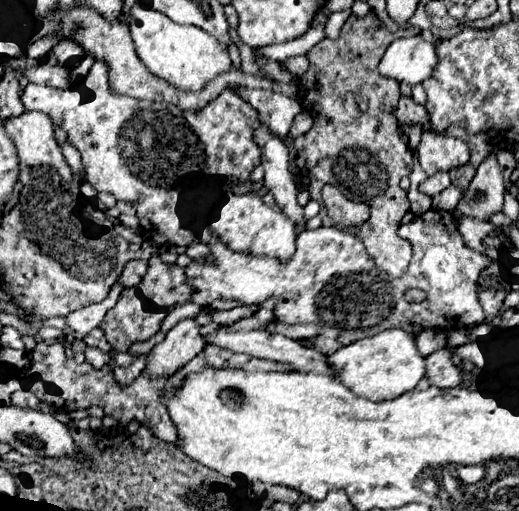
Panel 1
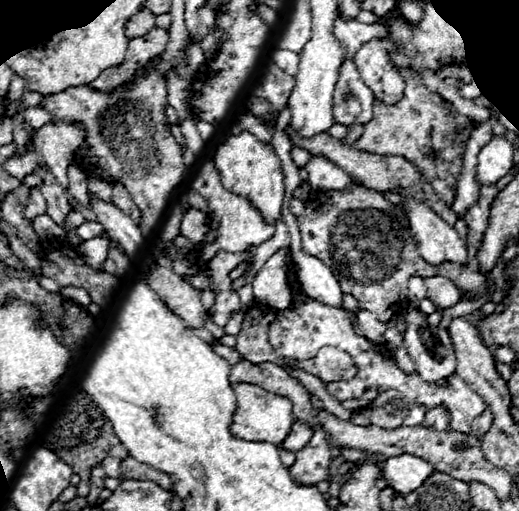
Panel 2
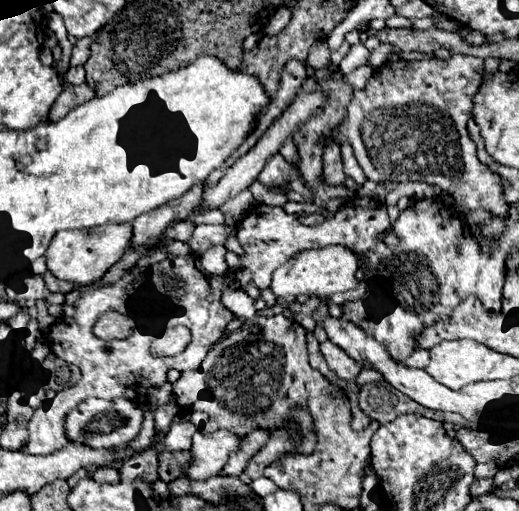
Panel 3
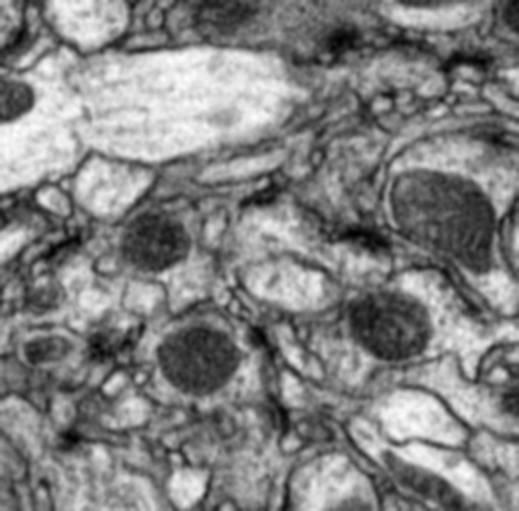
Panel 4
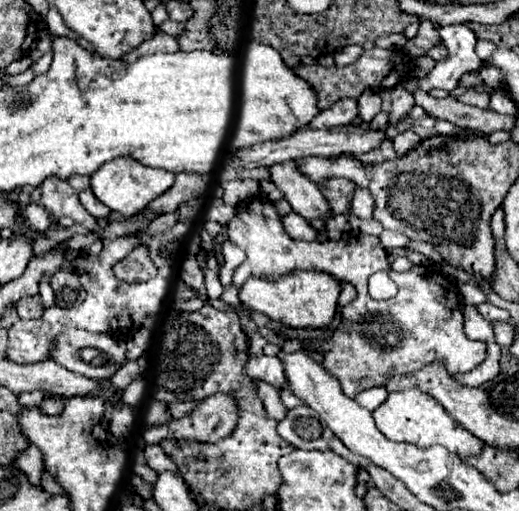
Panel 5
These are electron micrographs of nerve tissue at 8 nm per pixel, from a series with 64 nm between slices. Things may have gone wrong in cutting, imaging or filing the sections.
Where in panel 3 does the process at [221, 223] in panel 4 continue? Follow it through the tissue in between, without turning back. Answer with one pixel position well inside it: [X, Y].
[214, 262]

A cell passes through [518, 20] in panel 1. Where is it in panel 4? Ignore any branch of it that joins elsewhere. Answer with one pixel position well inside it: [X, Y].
[102, 492]

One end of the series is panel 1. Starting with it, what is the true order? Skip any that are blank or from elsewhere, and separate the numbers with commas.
1, 4, 3, 5, 2

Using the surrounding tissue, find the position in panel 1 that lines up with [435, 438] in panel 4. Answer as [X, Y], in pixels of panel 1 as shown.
[155, 18]

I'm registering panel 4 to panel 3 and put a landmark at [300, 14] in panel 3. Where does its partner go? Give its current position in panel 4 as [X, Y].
[380, 62]

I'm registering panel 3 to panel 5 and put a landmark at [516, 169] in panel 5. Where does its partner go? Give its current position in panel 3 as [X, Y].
[472, 78]

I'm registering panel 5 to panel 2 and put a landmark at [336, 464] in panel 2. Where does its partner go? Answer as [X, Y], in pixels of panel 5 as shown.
[45, 212]

